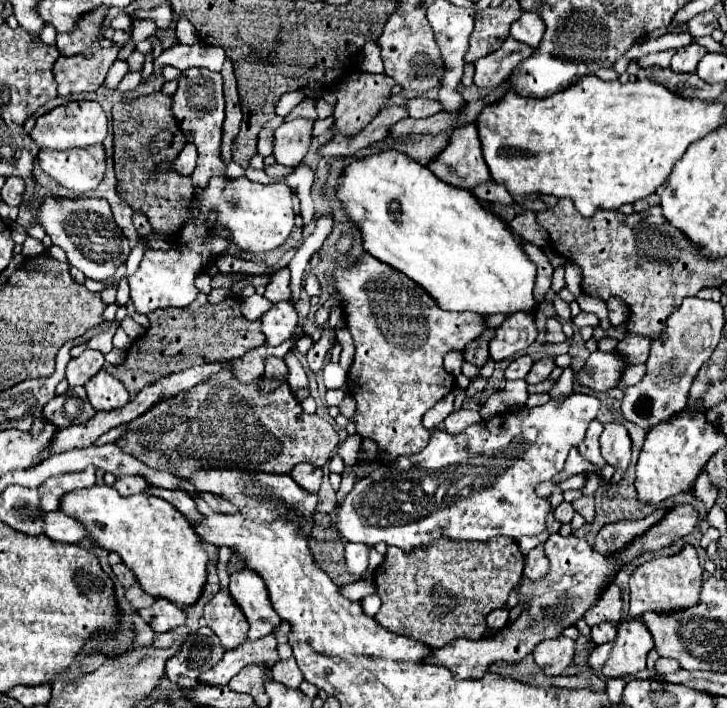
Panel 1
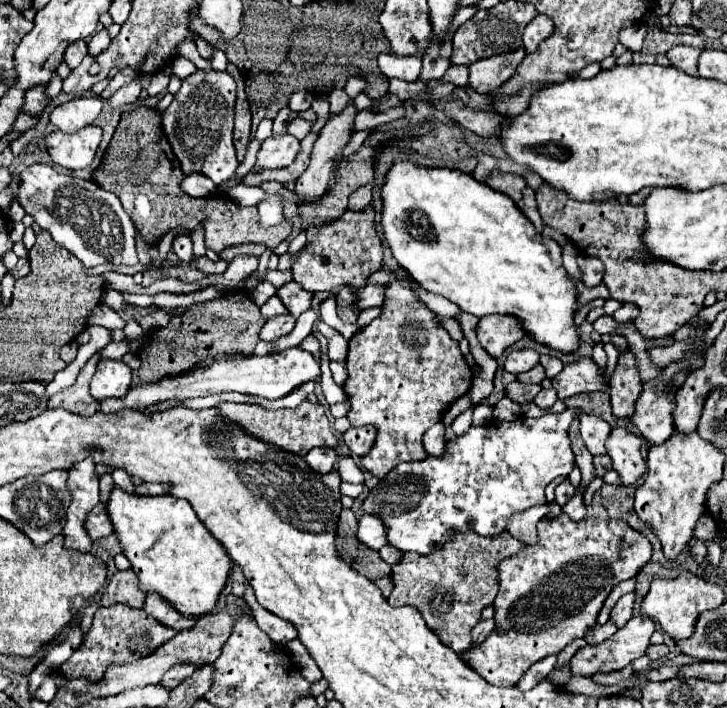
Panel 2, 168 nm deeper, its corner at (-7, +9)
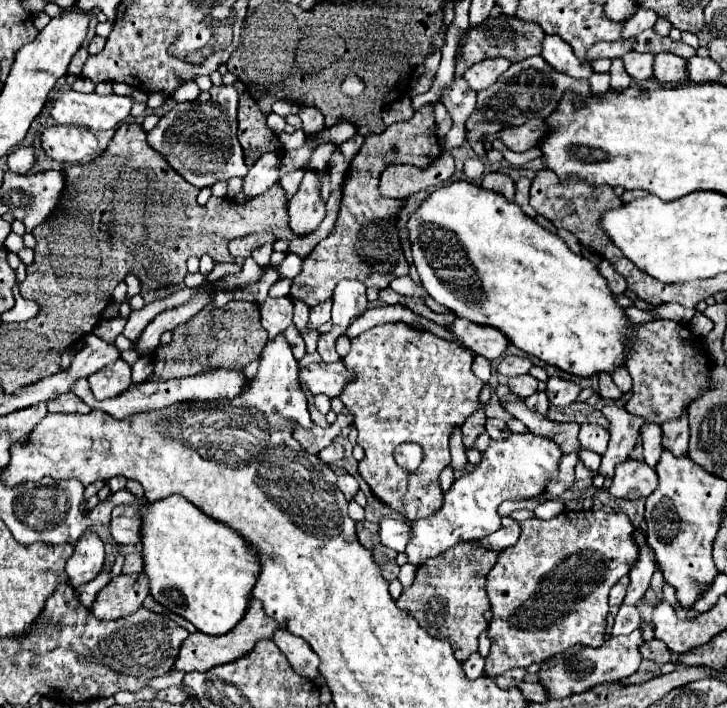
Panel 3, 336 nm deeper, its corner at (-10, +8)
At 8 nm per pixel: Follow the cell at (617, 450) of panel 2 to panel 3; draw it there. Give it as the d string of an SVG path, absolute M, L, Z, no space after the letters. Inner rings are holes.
M626 461L624 465L616 467L616 475L614 481L610 485L610 495L614 497L628 497L628 499L640 499L640 497L648 497L648 493L652 493L658 485L658 477L656 471L652 467L648 467L646 463L640 461Z

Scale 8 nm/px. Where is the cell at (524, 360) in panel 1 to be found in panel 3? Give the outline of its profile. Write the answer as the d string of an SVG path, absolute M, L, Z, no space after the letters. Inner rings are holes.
M512 355L512 357L504 357L504 359L500 361L500 365L498 365L498 373L506 375L506 377L514 377L514 375L524 375L524 373L528 373L530 367L532 367L530 359Z

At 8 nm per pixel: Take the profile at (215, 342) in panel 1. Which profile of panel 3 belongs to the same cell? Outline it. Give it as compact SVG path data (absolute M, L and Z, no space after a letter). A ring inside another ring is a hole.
M230 301L224 307L206 305L200 313L172 331L170 345L156 349L152 355L152 363L156 367L152 377L178 379L208 373L212 369L240 369L260 357L266 339L256 303Z

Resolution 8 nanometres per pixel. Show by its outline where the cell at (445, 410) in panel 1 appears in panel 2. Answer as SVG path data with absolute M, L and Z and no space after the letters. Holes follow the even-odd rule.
M443 418L425 432L425 450L431 456L441 456L443 454L443 444L445 444L445 426Z

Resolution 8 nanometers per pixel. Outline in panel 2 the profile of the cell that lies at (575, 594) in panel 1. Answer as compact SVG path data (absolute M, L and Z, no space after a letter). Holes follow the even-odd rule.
M567 514L537 524L539 542L521 550L521 556L507 558L499 564L499 594L495 598L495 630L487 636L485 642L473 644L465 650L467 666L481 674L487 682L495 686L513 686L525 674L525 670L537 660L559 654L571 640L583 638L587 628L595 624L597 612L603 606L603 600L609 596L611 588L623 580L633 578L639 568L649 562L653 554L651 542L627 522L621 520L601 520L601 518L583 518L573 522Z

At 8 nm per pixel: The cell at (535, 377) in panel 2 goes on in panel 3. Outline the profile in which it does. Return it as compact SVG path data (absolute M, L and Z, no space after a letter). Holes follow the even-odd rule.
M518 375L518 377L512 377L512 379L508 379L508 387L510 387L510 391L514 393L514 395L518 395L518 397L528 397L528 395L532 395L534 391L536 391L536 385L538 385L538 381L532 377L532 375Z

